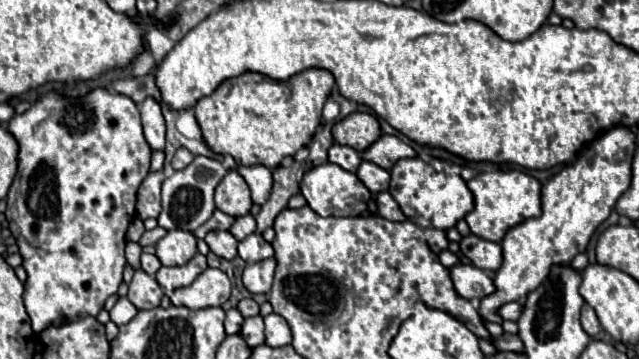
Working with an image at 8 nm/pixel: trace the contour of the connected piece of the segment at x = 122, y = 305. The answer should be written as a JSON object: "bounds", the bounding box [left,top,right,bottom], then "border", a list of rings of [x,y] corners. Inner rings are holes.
{"bounds":[110,297,138,327],"border":[[[122,297],[122,299],[118,299],[116,305],[112,307],[112,311],[110,311],[110,321],[114,321],[118,327],[122,327],[122,325],[130,323],[136,315],[138,315],[138,309],[136,309],[126,297]]]}

